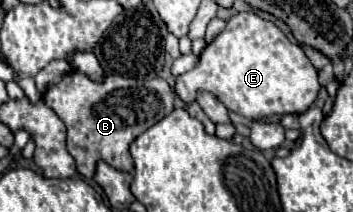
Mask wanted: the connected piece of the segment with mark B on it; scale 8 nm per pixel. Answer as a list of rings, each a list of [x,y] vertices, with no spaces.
[[[73,71],[45,93],[47,105],[67,125],[67,149],[77,161],[77,171],[91,179],[99,159],[107,161],[119,171],[133,171],[129,145],[135,137],[159,123],[171,109],[175,109],[175,91],[161,77],[131,79],[109,75],[105,83],[95,83],[83,73]]]

